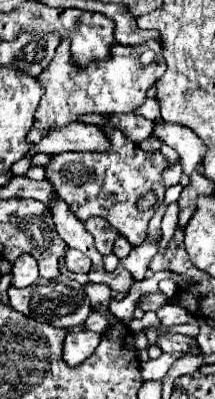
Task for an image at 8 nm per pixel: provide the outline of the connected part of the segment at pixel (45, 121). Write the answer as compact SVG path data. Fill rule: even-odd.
M64 39L50 65L38 75L38 83L44 89L40 105L34 115L34 125L28 133L28 143L40 143L40 139L48 133L48 129L66 127L72 121L78 121L82 115L90 113L132 113L146 101L146 91L164 75L164 59L162 55L152 55L152 59L144 59L144 53L150 51L146 45L142 47L124 47L116 45L112 49L110 61L94 61L84 71L78 69L70 61L70 43Z

